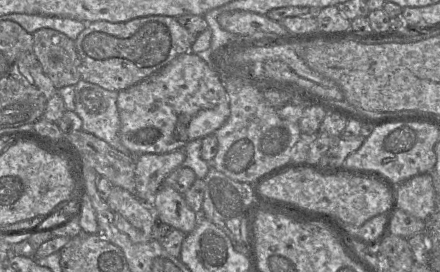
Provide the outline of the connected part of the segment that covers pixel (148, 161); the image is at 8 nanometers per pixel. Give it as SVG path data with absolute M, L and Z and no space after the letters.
M178 149L169 153L144 153L135 156L135 194L138 199L153 206L156 192L166 177L183 165L185 151Z

